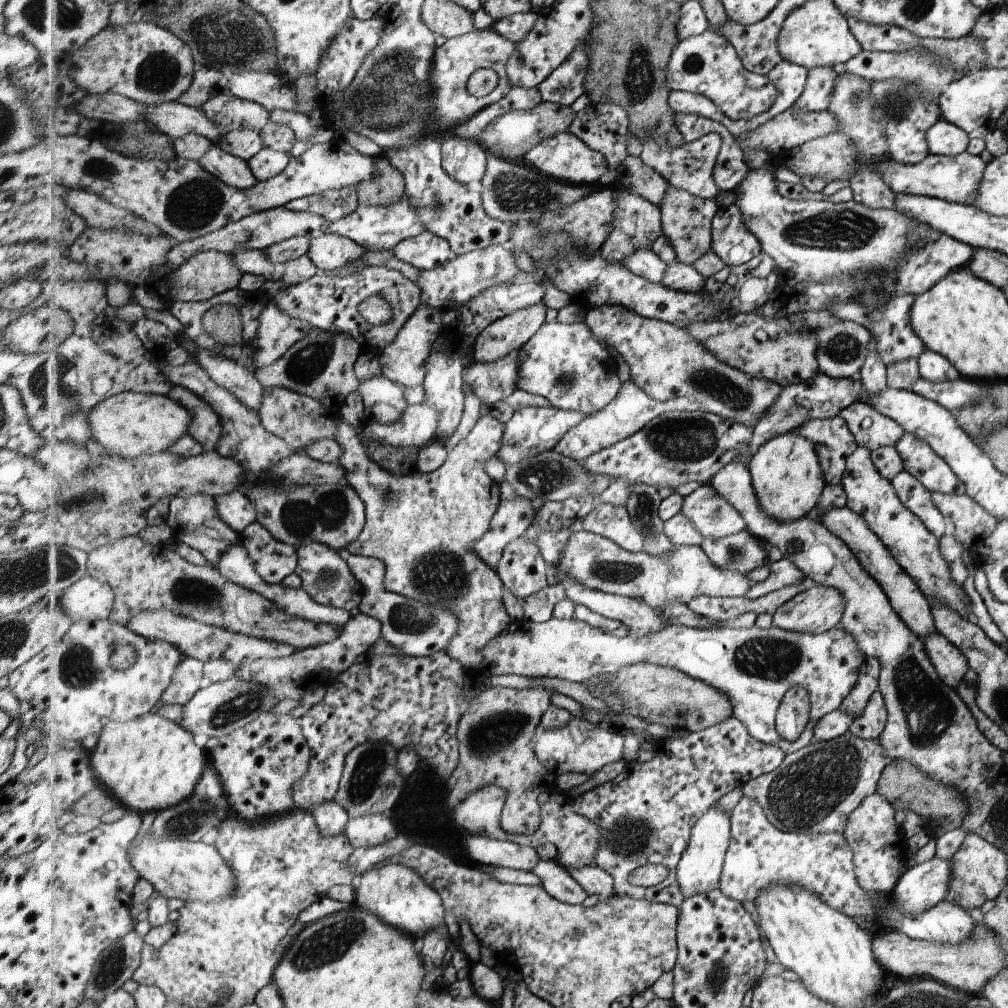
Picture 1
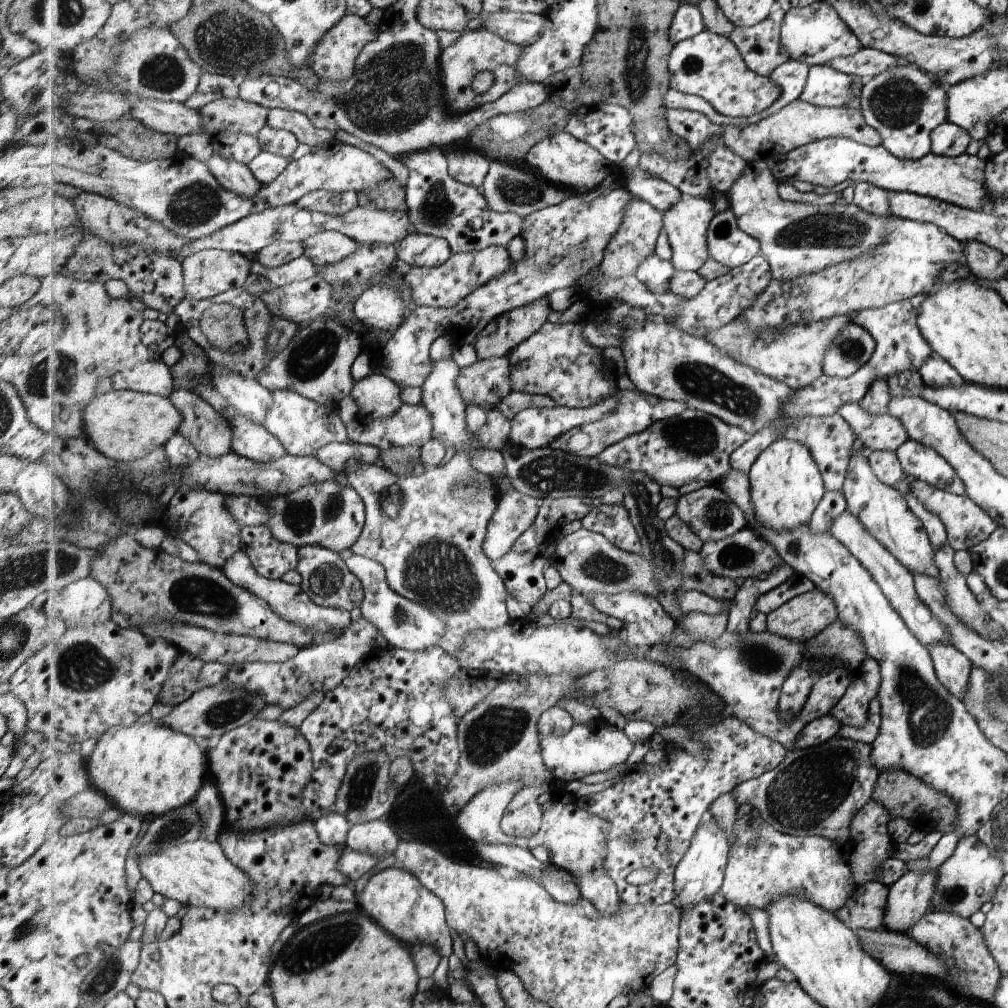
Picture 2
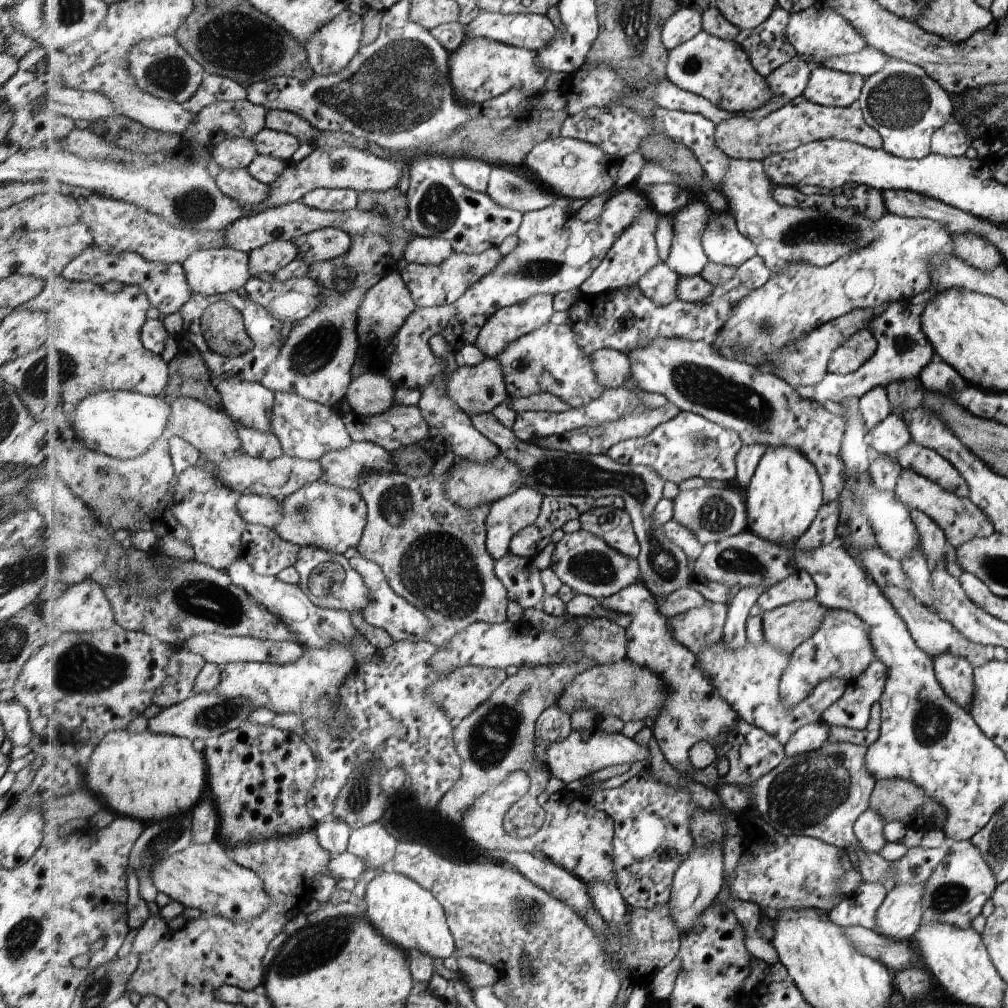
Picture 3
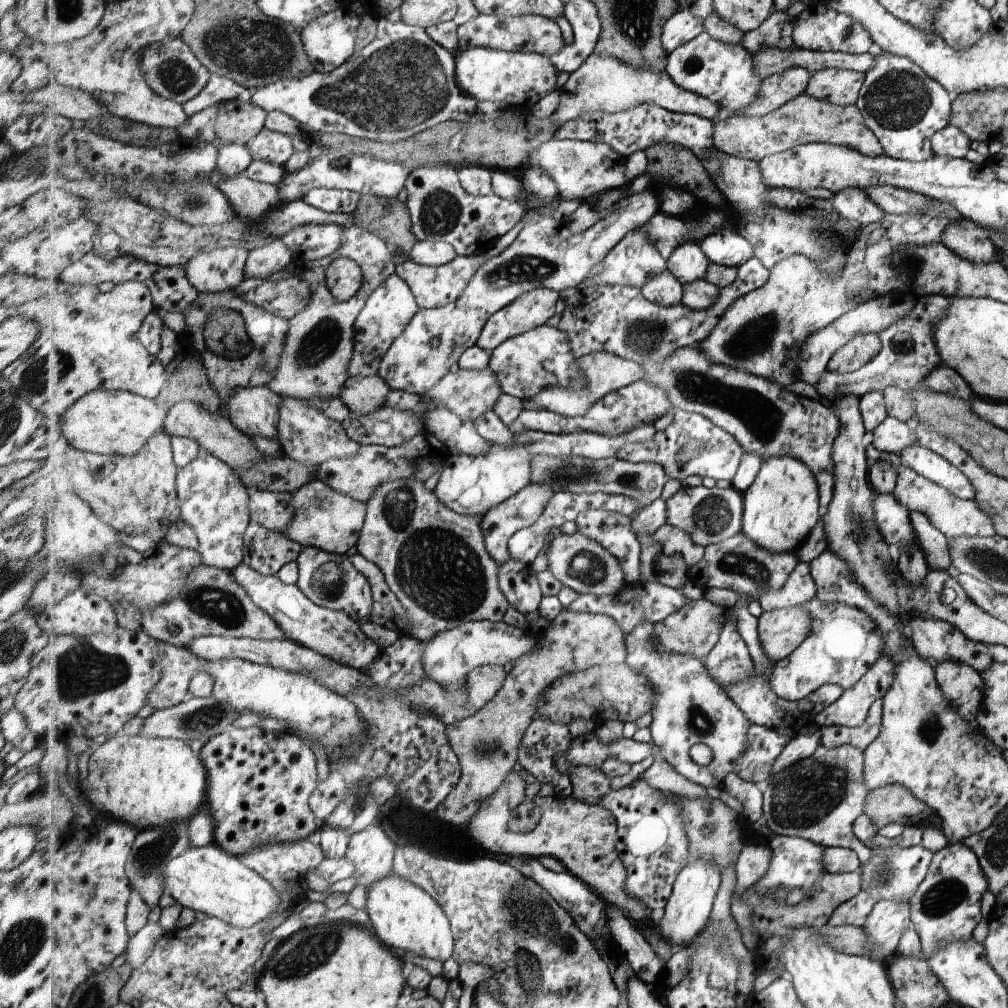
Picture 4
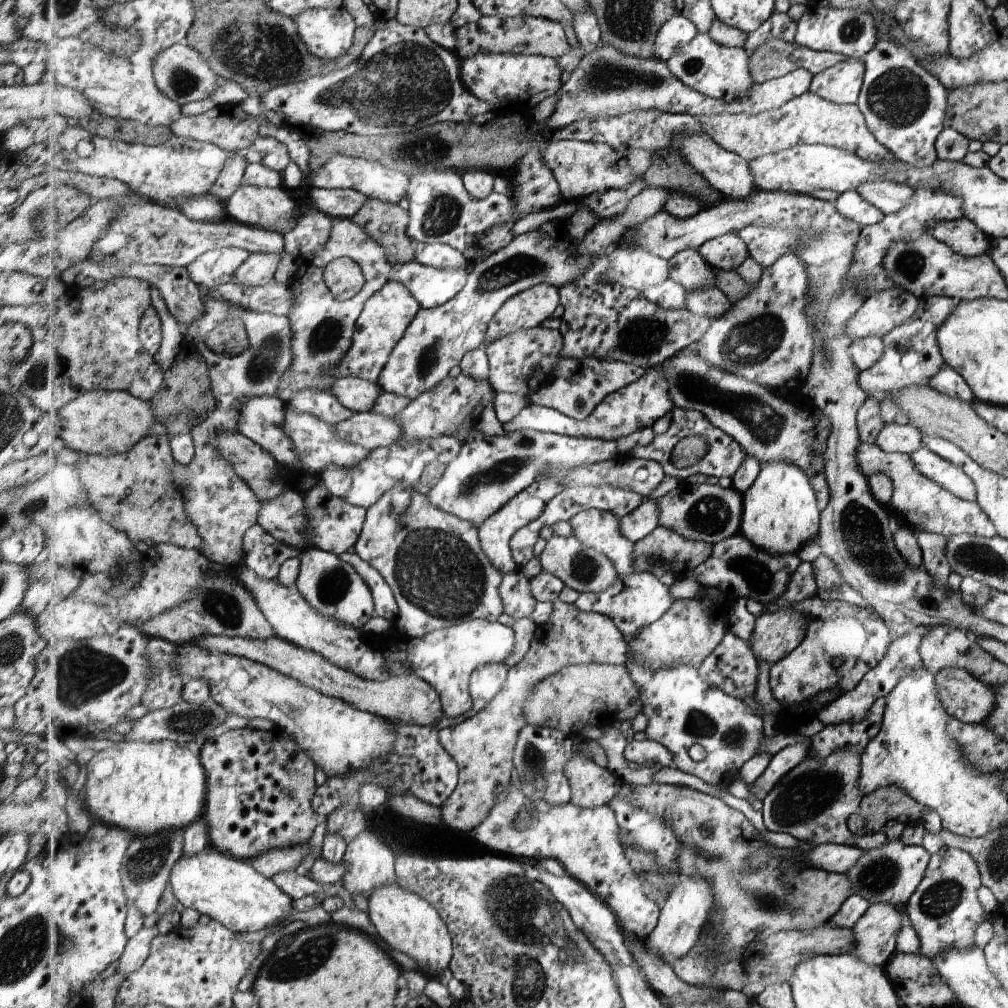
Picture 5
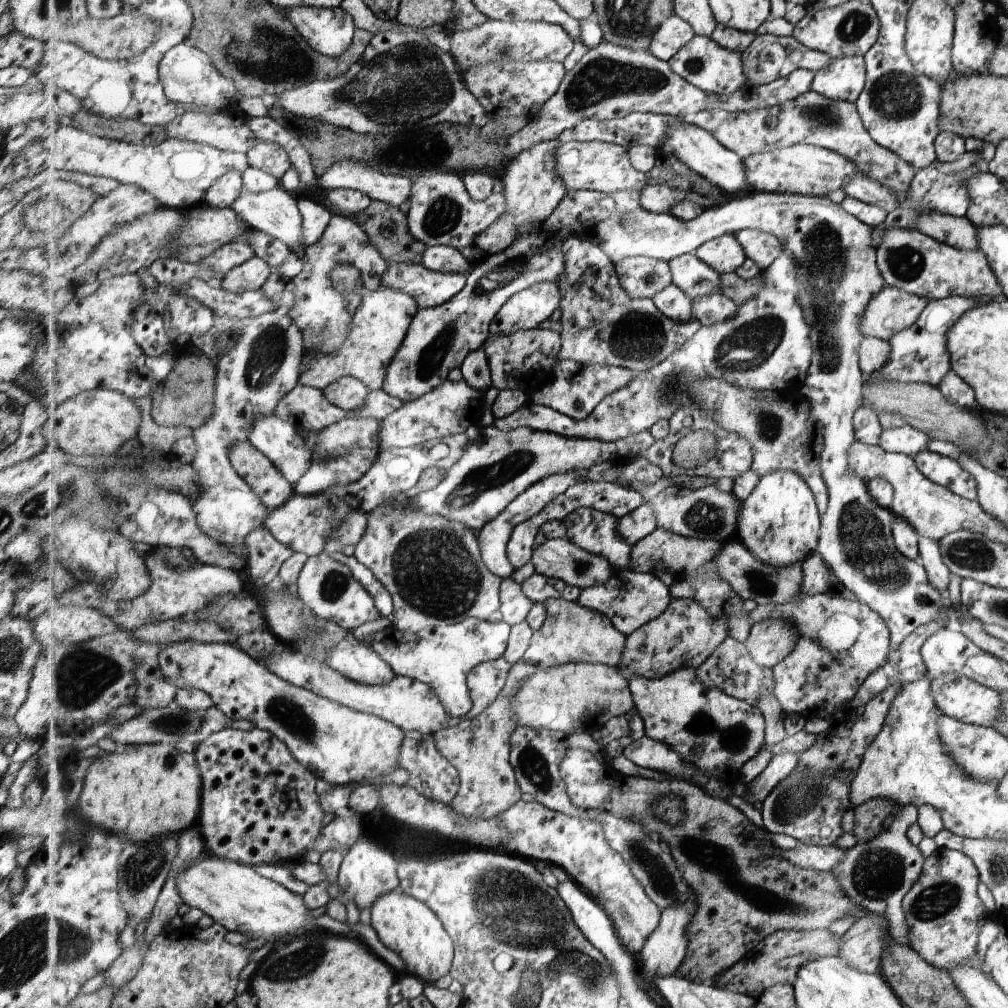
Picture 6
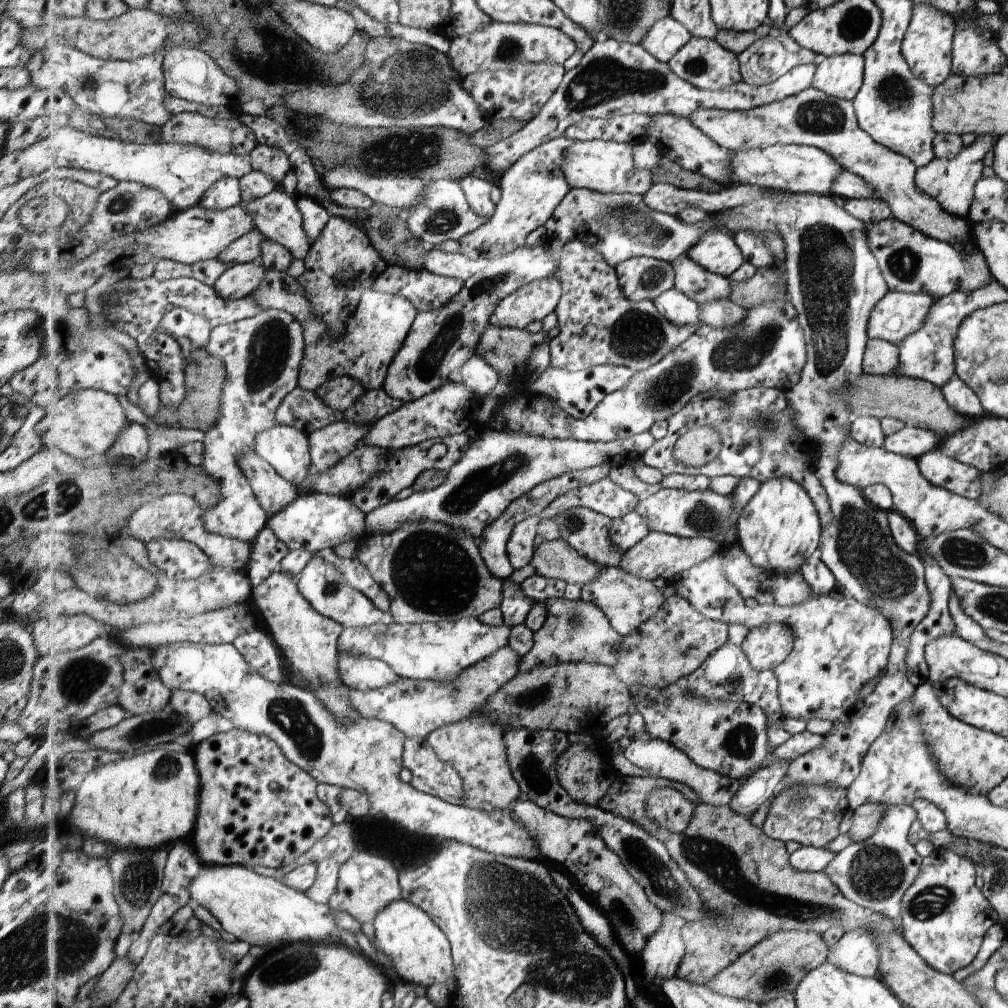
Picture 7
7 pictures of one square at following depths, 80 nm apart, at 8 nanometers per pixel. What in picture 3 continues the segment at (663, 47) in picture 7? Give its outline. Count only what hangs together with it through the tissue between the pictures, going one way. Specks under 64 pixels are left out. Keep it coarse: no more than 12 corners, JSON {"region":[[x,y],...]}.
{"region":[[681,6],[662,28],[672,51],[703,30],[702,12]]}

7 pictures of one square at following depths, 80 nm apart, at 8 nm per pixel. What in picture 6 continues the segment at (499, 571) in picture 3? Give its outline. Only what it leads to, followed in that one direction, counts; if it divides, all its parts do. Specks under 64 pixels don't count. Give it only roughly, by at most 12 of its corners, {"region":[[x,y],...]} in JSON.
{"region":[[502,582],[500,613],[511,626],[527,621],[535,603],[522,584]]}

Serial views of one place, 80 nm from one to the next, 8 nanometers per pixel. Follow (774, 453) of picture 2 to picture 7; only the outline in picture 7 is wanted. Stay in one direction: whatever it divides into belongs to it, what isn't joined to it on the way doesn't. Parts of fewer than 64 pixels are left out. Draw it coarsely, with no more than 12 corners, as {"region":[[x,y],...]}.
{"region":[[783,477],[743,509],[755,566],[801,572],[823,531],[812,496]]}

